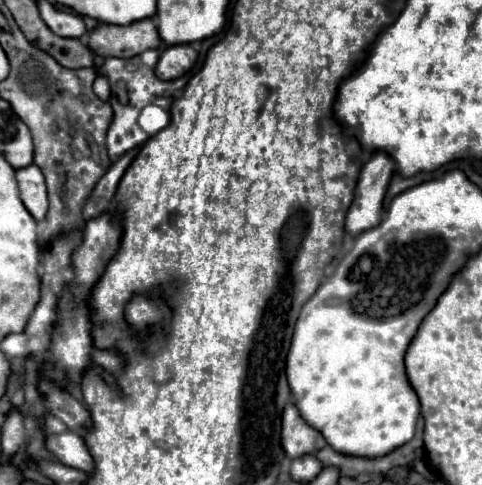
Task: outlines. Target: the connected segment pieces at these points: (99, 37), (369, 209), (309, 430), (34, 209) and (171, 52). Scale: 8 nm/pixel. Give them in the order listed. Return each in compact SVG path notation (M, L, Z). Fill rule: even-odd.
M152 19L134 21L126 27L100 23L88 33L88 47L102 57L130 59L146 49L158 49L162 43Z
M374 151L370 161L362 167L360 179L354 191L354 201L346 215L346 231L360 235L362 231L376 227L382 219L382 201L388 183L394 173L394 159L384 151Z
M290 401L282 415L282 447L288 457L296 459L306 453L318 453L326 445L326 439L322 433L318 433L314 427L310 427L298 407Z
M32 163L24 169L16 171L16 181L18 181L18 191L20 199L24 201L26 209L36 221L42 221L48 211L48 197L46 197L46 183L42 171Z
M174 45L168 47L156 65L156 75L164 81L172 81L182 77L198 59L198 53L188 45Z

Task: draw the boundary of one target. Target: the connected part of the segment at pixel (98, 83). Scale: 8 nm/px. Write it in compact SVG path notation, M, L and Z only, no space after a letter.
M98 75L96 77L96 81L94 81L94 93L102 101L108 101L108 97L110 97L110 83L108 83L108 79L104 75Z

